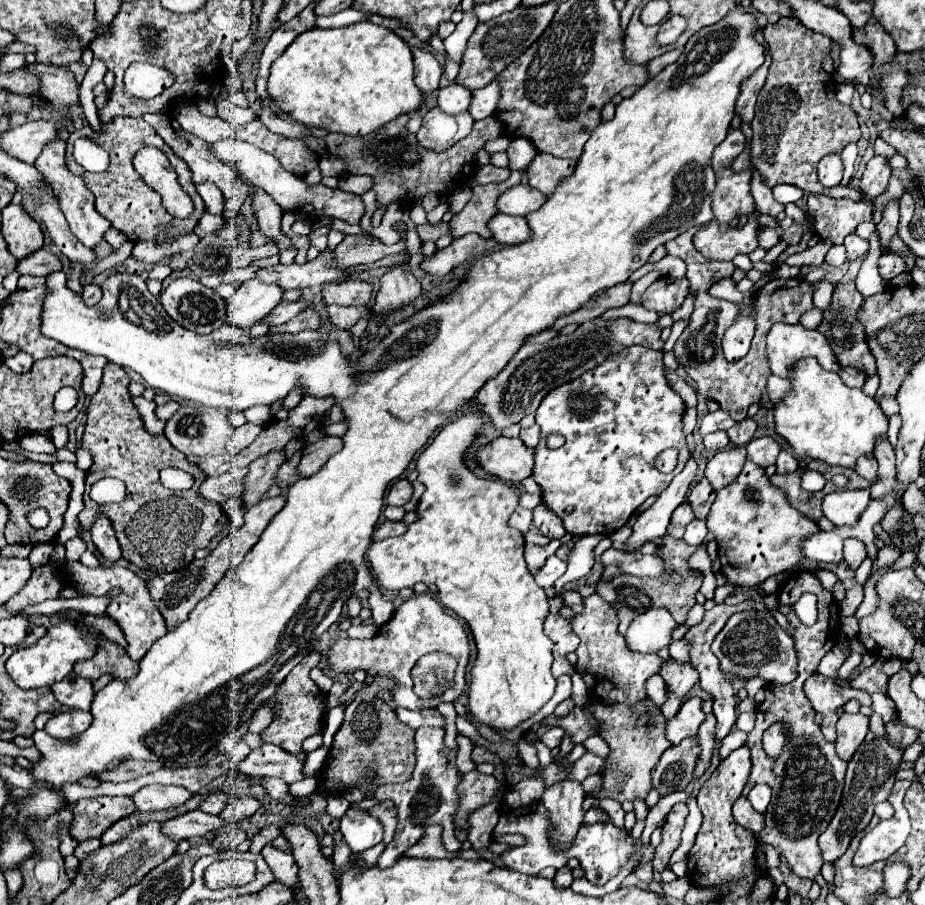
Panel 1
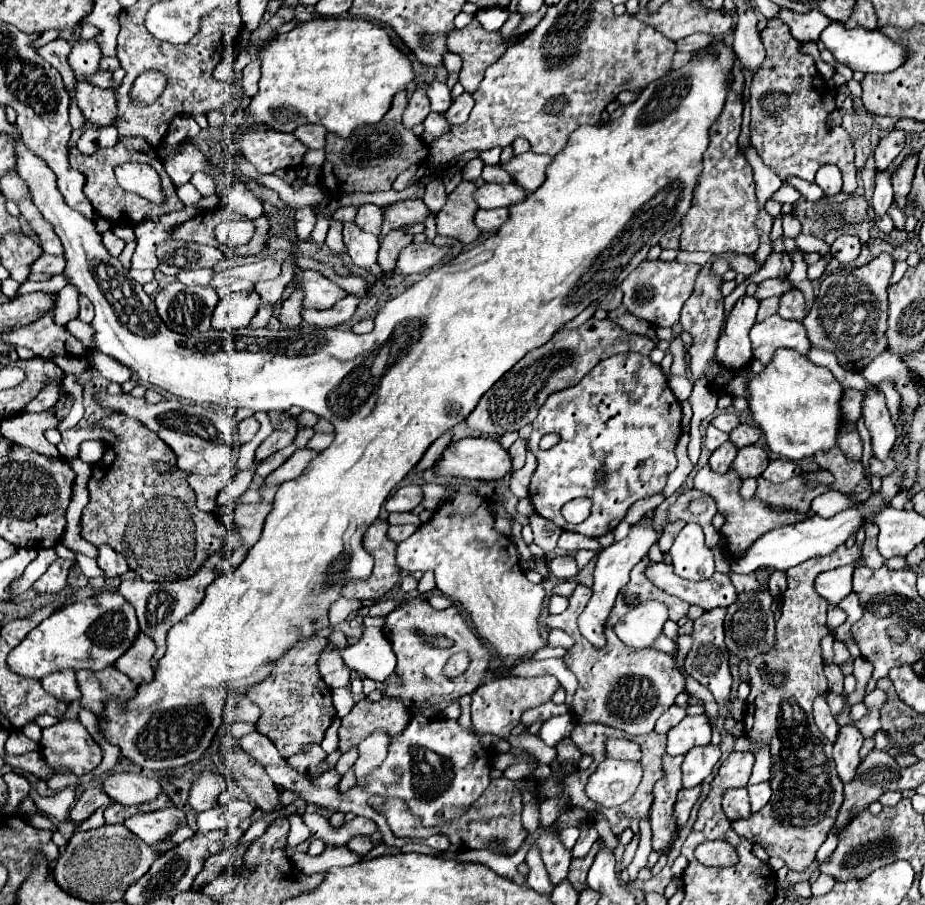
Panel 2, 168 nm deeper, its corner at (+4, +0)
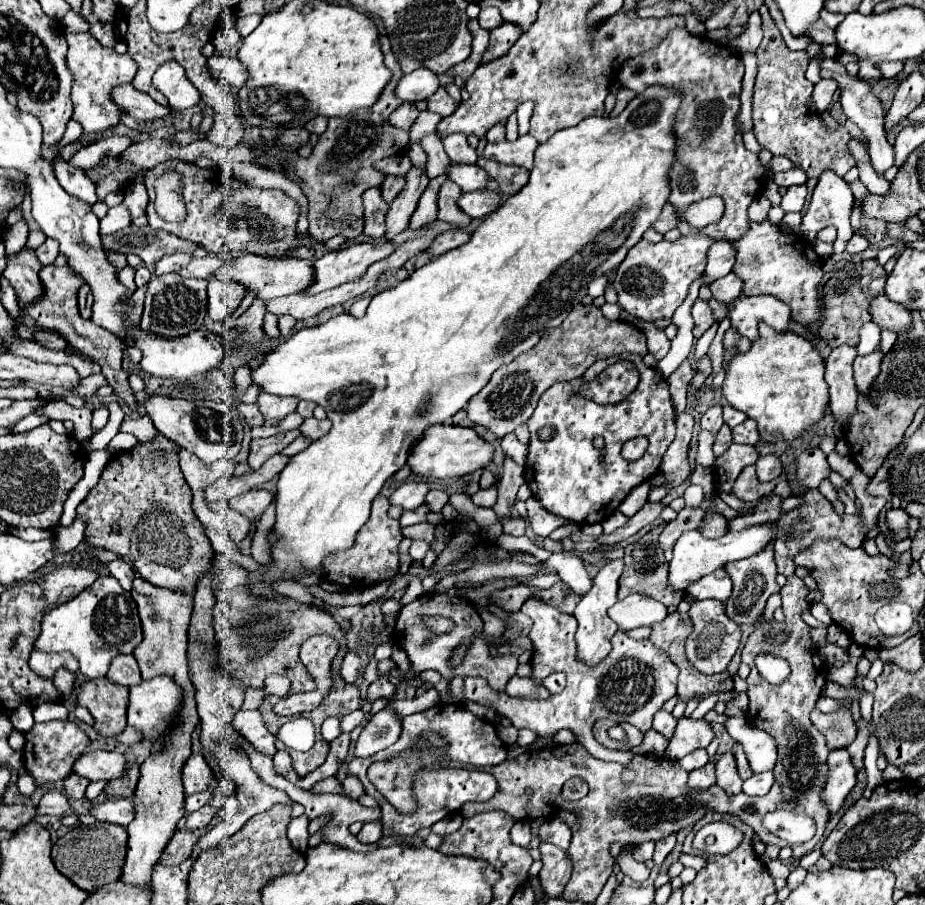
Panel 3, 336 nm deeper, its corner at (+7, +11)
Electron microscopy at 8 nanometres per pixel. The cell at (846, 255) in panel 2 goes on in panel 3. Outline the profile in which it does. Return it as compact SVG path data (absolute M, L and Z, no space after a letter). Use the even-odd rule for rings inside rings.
M854 234L854 236L848 240L848 244L846 244L846 252L850 252L850 254L862 252L862 250L866 250L866 248L868 248L868 242L866 242L866 238L860 236L860 234Z

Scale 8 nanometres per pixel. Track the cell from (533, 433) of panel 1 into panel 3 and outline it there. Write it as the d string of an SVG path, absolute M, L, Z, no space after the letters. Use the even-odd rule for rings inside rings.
M510 456L504 458L504 472L498 480L498 502L494 504L494 512L498 518L510 516L510 506L516 500L518 488L524 484L524 468L520 468Z

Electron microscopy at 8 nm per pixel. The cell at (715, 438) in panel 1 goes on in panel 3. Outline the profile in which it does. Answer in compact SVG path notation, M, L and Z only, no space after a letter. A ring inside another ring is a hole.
M714 404L712 408L708 408L700 420L700 428L708 430L712 434L716 434L722 428L722 424L724 424L724 420L722 420L722 406L720 404Z

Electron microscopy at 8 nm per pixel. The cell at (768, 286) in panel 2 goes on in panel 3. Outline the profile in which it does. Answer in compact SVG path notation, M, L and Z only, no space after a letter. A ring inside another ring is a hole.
M732 272L724 278L718 278L716 282L710 284L710 290L714 294L716 300L720 302L730 302L732 298L738 298L742 294L742 286L744 286L744 280L740 278L732 278Z

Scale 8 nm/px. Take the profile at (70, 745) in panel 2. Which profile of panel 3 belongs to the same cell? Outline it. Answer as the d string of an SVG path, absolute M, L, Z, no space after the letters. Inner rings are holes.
M52 720L34 724L30 732L26 732L26 746L24 746L24 762L28 774L36 780L38 786L50 786L52 782L64 780L72 774L72 766L78 756L82 756L90 746L90 738L84 730L70 722L70 720Z

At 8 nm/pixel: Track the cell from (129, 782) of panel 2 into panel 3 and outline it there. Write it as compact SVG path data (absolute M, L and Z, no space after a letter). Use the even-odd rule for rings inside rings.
M86 752L74 762L74 772L88 780L118 780L126 772L126 756L120 752Z

